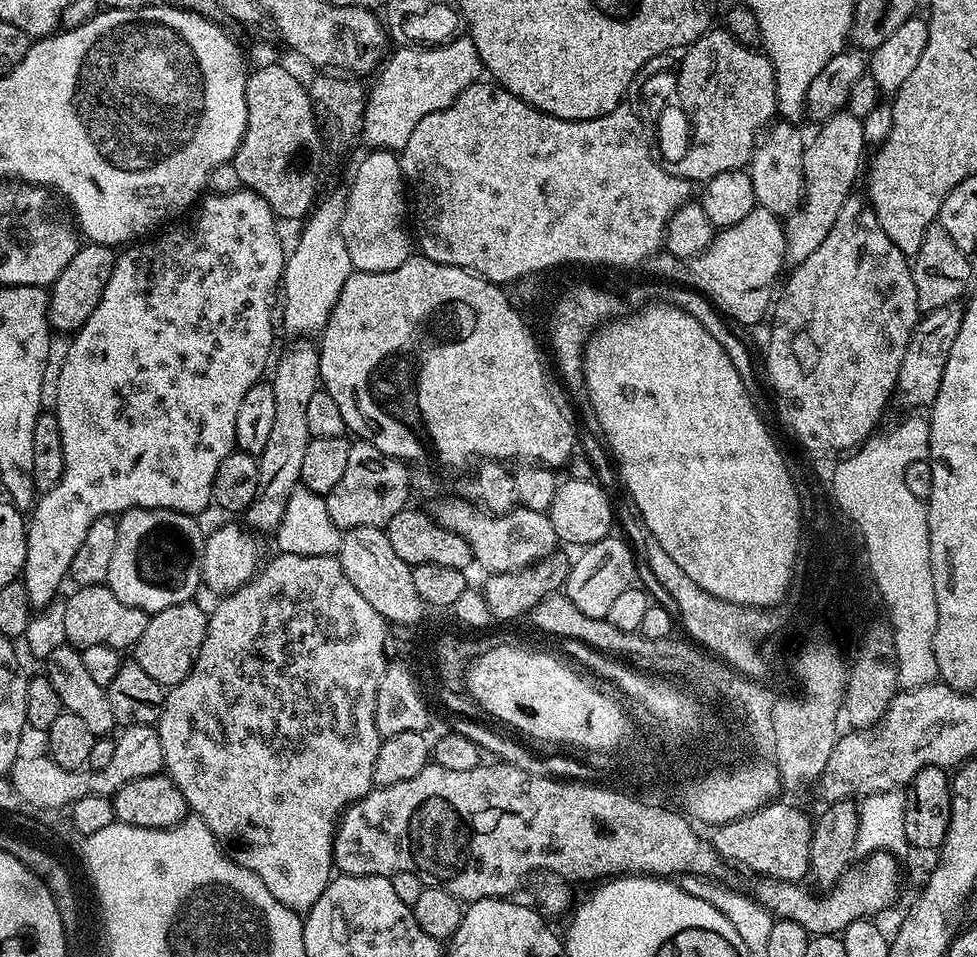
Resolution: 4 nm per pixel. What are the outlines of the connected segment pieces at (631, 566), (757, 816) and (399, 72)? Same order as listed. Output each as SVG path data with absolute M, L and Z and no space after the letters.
M609 534L606 538L602 538L598 542L587 545L583 549L584 552L575 561L571 561L568 577L562 585L563 595L570 598L570 602L574 602L574 606L578 606L578 610L582 610L582 614L586 614L586 618L606 618L610 614L610 605L621 596L627 588L633 587L636 576L636 556L632 553L632 548L617 534Z
M773 802L734 822L726 822L711 833L714 850L729 865L753 872L753 877L800 882L808 876L813 817L792 804Z
M467 34L457 35L445 43L435 46L400 46L395 50L397 52L394 53L393 56L391 53L391 55L383 61L382 67L379 69L378 77L380 76L380 81L378 81L373 88L370 88L370 91L367 93L362 140L365 140L365 142L369 144L367 147L372 150L402 150L406 146L406 142L410 142L410 134L414 134L414 126L418 126L418 122L422 122L422 118L426 118L426 114L434 114L438 110L446 110L446 106L453 104L471 84L477 83L484 72L484 63L478 58L478 50L474 46L472 37Z

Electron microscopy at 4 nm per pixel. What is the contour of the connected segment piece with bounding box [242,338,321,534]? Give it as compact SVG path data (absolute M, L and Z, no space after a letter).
M296 338L293 344L280 356L280 361L271 369L270 383L274 390L274 426L270 429L270 438L266 450L258 454L258 494L254 502L242 513L242 520L251 531L257 534L275 533L282 522L286 504L300 484L302 461L306 446L310 446L312 435L306 427L306 409L310 398L321 387L320 349L311 339Z

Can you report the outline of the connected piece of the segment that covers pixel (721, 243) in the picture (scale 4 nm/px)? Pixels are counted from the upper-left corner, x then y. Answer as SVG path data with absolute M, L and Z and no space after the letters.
M757 207L754 210L750 210L750 214L746 214L746 218L742 218L742 222L738 222L734 226L730 226L729 228L722 228L719 229L713 235L712 241L710 242L710 246L706 246L706 250L702 250L702 254L698 257L695 257L691 261L691 266L694 270L695 277L698 278L698 282L696 283L695 287L699 289L701 293L707 299L711 300L713 308L719 310L729 321L737 320L740 324L756 324L759 322L760 319L767 317L769 315L770 309L773 307L774 304L774 292L772 296L772 287L776 284L776 278L780 274L780 267L783 264L786 264L786 240L784 238L784 225L782 223L781 217L776 216L770 210L766 210L765 208Z

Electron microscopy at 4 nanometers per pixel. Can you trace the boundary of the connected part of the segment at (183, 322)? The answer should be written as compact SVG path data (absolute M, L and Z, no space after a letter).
M241 190L230 194L208 194L199 201L195 212L196 217L193 218L192 224L186 225L185 228L169 227L164 230L169 232L161 231L143 242L133 243L117 255L110 282L106 282L106 290L102 290L102 298L98 298L94 314L90 314L80 331L71 337L72 345L69 346L68 353L60 364L60 373L56 376L56 408L54 407L58 430L62 434L62 478L58 486L43 493L35 501L26 522L28 545L22 583L33 609L45 609L60 596L60 587L63 586L64 580L66 584L69 579L70 562L74 562L78 546L82 546L87 532L90 531L90 525L96 519L123 514L132 508L169 508L175 512L197 514L196 512L212 504L214 473L222 463L222 458L226 458L226 454L236 448L238 406L242 406L246 390L261 383L263 376L260 375L263 374L264 367L265 372L269 367L268 355L272 352L272 307L275 304L277 307L278 304L278 289L282 284L286 263L286 247L284 248L283 242L280 241L280 232L276 229L278 217L257 192Z

